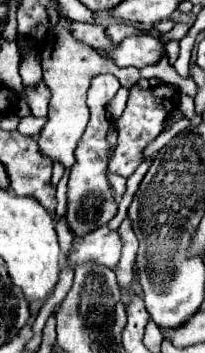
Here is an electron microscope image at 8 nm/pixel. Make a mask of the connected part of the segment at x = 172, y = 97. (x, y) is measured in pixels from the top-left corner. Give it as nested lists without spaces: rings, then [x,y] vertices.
[[[133,85],[131,89],[131,97],[127,101],[127,107],[123,111],[123,115],[115,121],[115,131],[117,131],[117,149],[109,161],[109,171],[111,173],[117,173],[125,179],[129,179],[135,169],[141,165],[143,161],[143,149],[149,141],[153,141],[161,129],[163,129],[163,121],[167,119],[167,115],[171,113],[171,109],[177,107],[177,101],[179,101],[179,91],[171,85],[157,85],[157,87],[151,87],[147,91],[139,89],[137,85]]]

